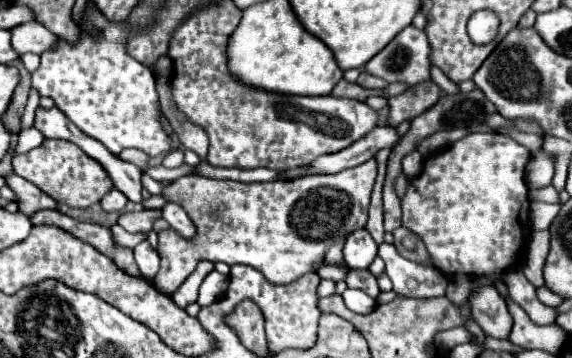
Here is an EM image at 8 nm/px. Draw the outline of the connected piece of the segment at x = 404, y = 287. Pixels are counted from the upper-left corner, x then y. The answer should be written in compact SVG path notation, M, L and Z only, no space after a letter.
M382 242L378 256L386 262L386 274L390 276L394 290L406 298L434 298L446 290L446 276L430 266L416 264L398 254L394 244Z

